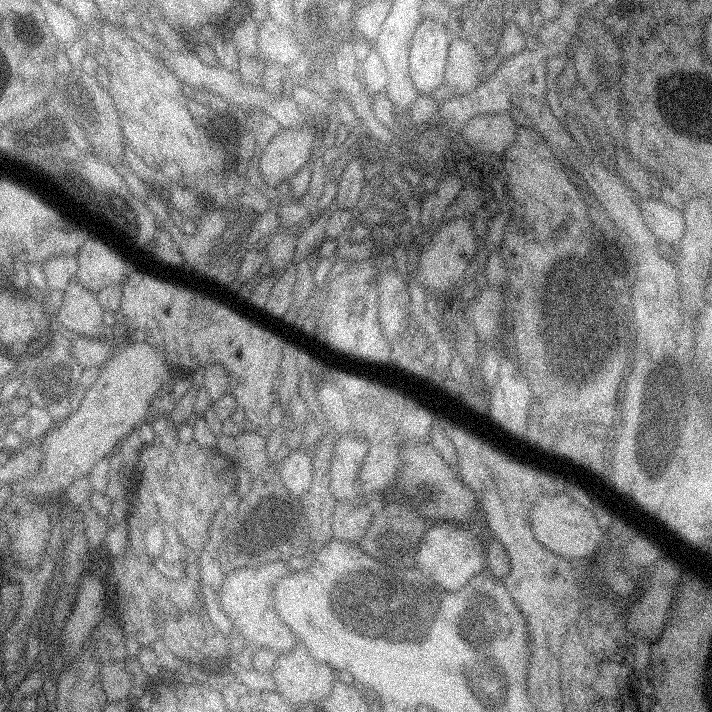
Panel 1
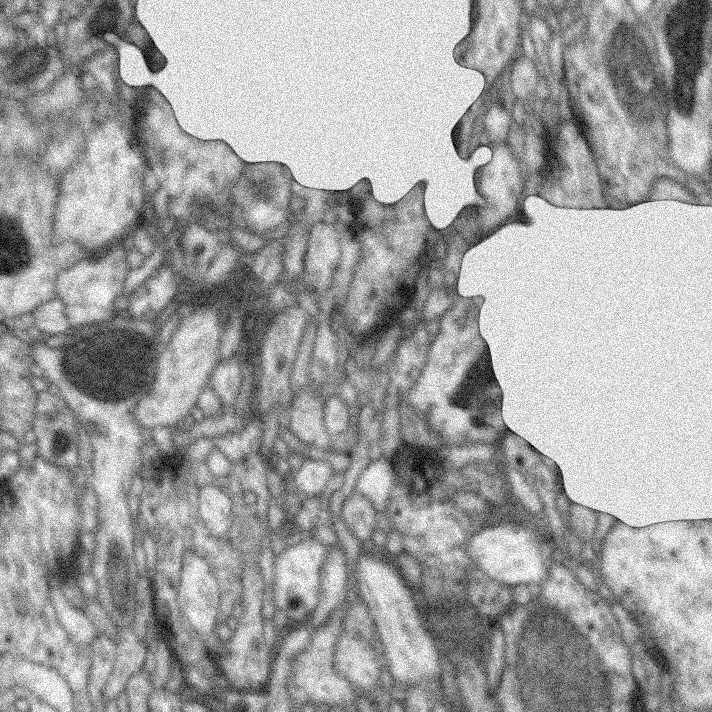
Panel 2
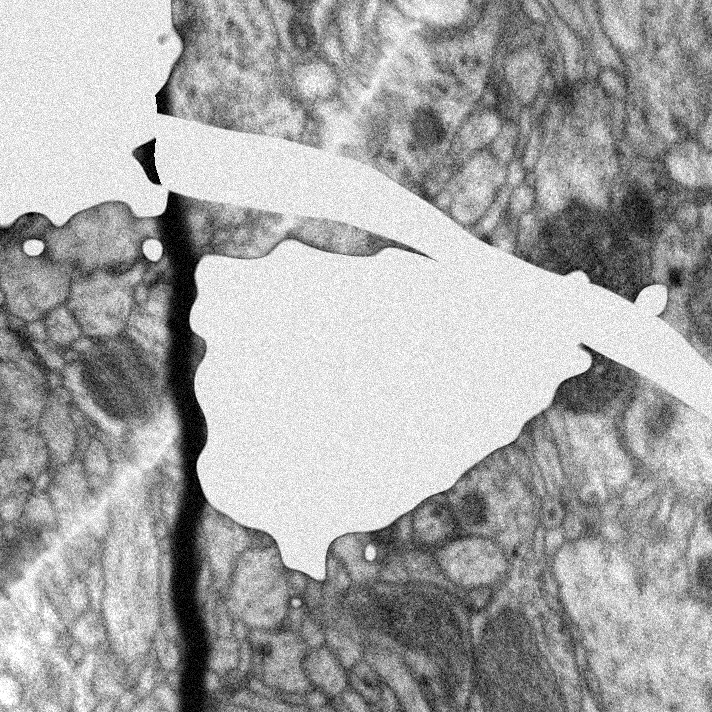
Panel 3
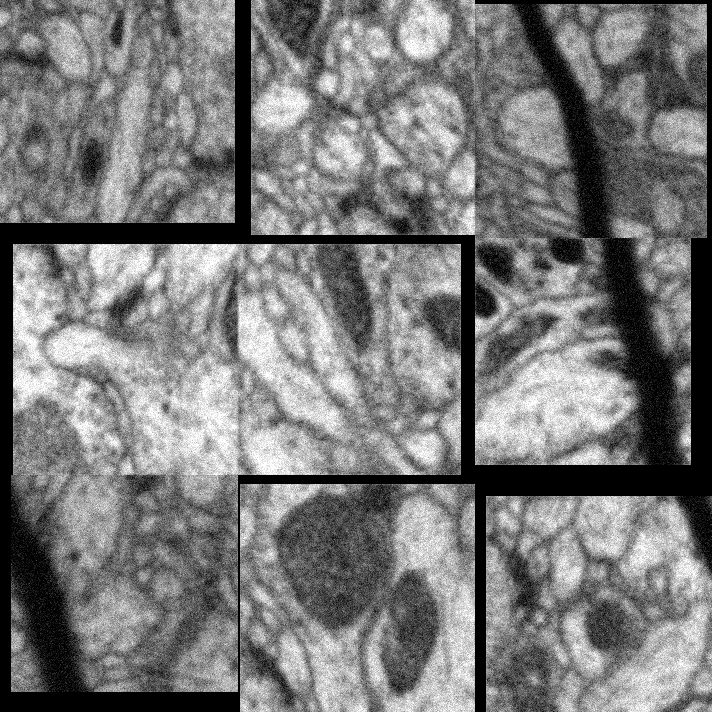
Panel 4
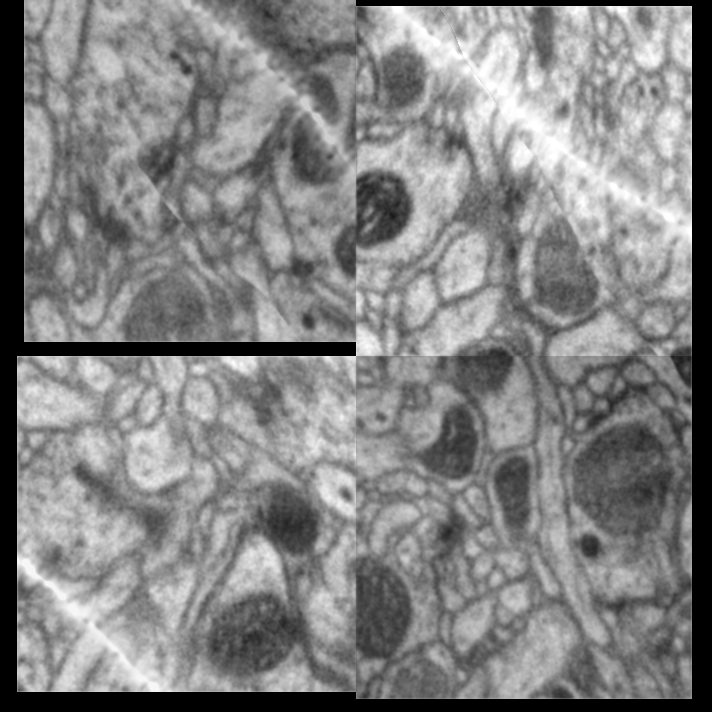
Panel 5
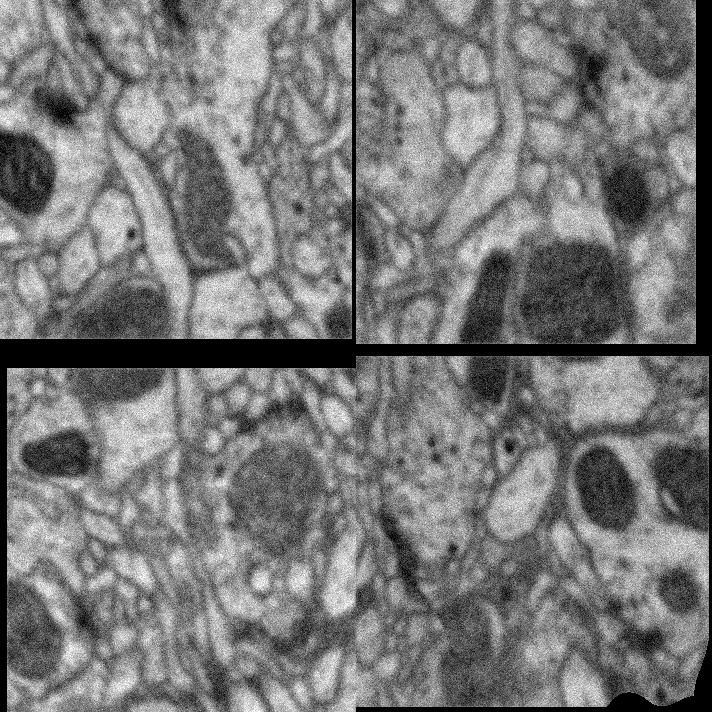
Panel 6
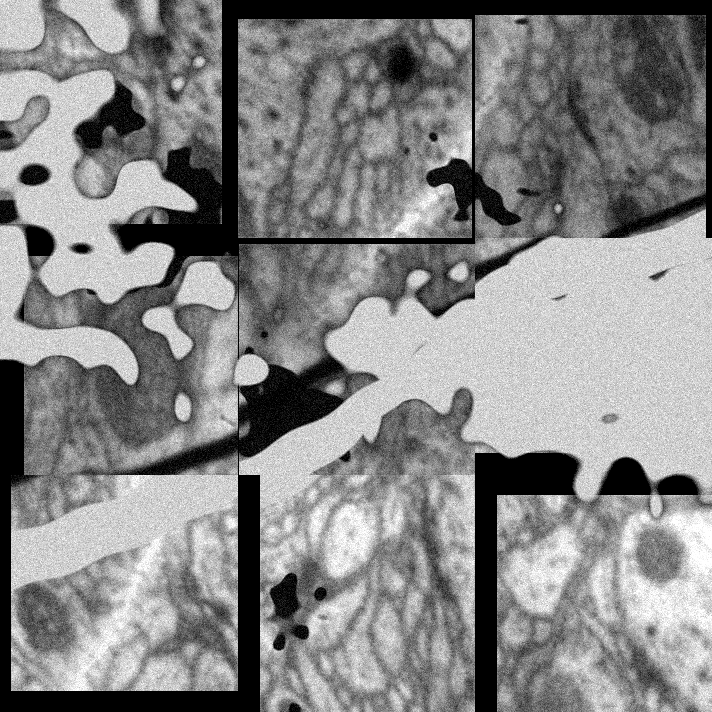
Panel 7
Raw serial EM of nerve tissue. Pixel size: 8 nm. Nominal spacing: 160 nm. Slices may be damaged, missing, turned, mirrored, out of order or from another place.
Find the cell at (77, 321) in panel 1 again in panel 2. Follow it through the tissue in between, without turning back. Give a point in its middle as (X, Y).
(50, 321)

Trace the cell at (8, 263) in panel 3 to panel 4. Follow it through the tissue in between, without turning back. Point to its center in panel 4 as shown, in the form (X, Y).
(543, 517)

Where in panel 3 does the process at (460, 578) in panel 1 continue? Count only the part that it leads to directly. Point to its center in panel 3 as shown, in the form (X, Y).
(471, 562)

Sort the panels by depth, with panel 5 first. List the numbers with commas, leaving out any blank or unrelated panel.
5, 6, 7, 2, 3, 4, 1

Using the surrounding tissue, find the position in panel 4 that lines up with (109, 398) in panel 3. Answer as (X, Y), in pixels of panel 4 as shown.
(607, 646)

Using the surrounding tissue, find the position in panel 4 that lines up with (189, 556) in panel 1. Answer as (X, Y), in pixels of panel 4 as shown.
(224, 61)

